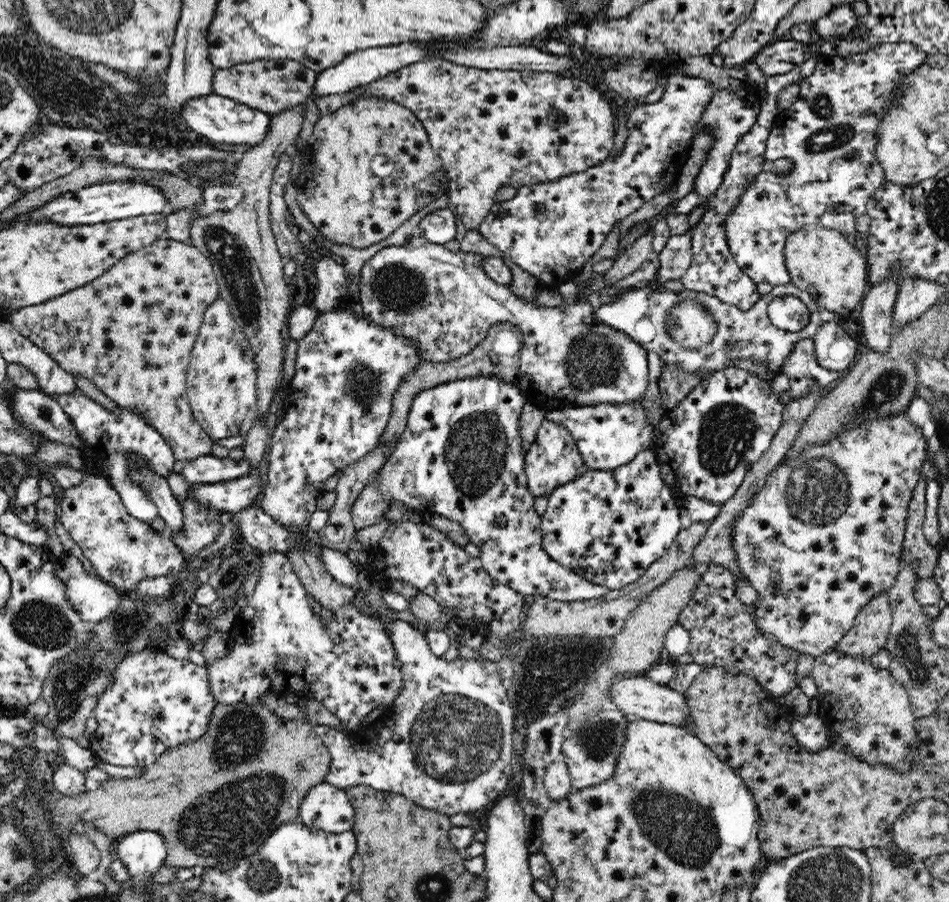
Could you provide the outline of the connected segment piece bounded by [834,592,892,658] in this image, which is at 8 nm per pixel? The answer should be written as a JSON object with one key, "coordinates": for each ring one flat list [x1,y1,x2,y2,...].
{"coordinates":[[888,592,874,596,836,644,835,651,854,658,871,658,884,649,892,625,892,610,889,606]]}

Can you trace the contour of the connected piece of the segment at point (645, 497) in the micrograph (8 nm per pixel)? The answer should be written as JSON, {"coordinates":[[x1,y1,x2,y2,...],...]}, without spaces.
{"coordinates":[[648,448,628,464,610,470,589,469,577,480,556,488,547,497,548,508,541,516,543,550,563,567,609,590,618,590,636,582,652,563,662,558,686,524,660,472,660,463,654,451]]}

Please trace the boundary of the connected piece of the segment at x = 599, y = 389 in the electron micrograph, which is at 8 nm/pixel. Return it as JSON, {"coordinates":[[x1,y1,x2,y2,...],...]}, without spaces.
{"coordinates":[[416,234,407,238,404,244,400,246,386,246,382,248,380,252,376,252,374,256,367,260,360,272,360,293,359,300,363,306,363,316,366,319,372,321,374,324,382,325,384,328,390,328,394,333,406,337,406,339,412,339,418,343,420,347,420,355,422,359,430,362,450,362,450,360,456,360,458,357,466,356,469,352,472,352,487,335,488,329,493,324,502,322,511,322,519,327,522,333,522,346,520,350,520,363,518,372,517,385,520,389,520,393,524,396,527,403,531,403,545,413,558,410,568,406,594,406,597,404,630,404,630,402,636,402,643,398,644,392,646,392,646,386,648,386,648,351,637,342,634,342,633,338,630,338,626,333,619,331,616,328,610,327,604,323,598,322,596,319,596,303,594,302,581,302,576,300,570,305,561,305,554,308,542,308,535,305,535,298,531,302,523,301,515,296,510,291,509,285,500,284,495,280,488,277,488,274,482,267,482,255,471,252,463,252,461,250,453,252,445,248,442,244,434,244,426,238]]}

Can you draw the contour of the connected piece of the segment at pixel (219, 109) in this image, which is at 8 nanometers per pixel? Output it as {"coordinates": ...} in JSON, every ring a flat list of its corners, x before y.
{"coordinates":[[214,93,188,100,180,110,180,117,186,120,187,125,193,131,206,137,210,143,234,144,234,146,252,148,262,143,268,135,272,116]]}

